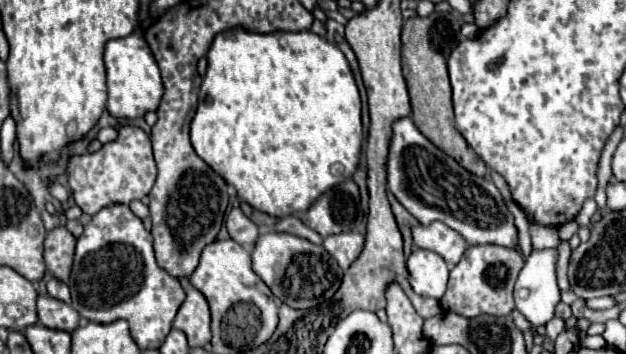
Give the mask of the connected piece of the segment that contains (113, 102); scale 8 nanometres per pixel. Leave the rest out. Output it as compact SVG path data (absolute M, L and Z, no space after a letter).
M135 31L121 39L111 39L105 45L105 69L107 69L107 111L117 119L137 119L147 111L157 111L163 97L163 81L159 67L143 39L143 31Z

